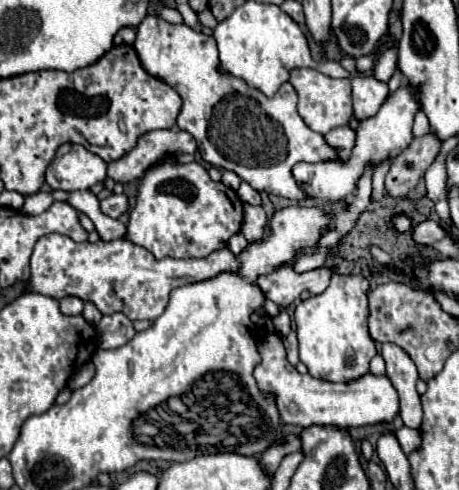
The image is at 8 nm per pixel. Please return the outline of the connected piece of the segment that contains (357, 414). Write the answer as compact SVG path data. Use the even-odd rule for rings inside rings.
M271 334L269 340L265 336L259 336L257 344L263 360L261 360L261 366L257 366L255 370L255 378L261 390L277 394L277 406L279 406L283 424L297 424L303 428L309 428L313 424L353 428L353 426L389 422L395 418L395 414L399 414L397 392L393 390L393 384L389 382L387 376L365 374L361 378L335 384L335 382L299 374L295 366L289 364L283 342L277 334Z

